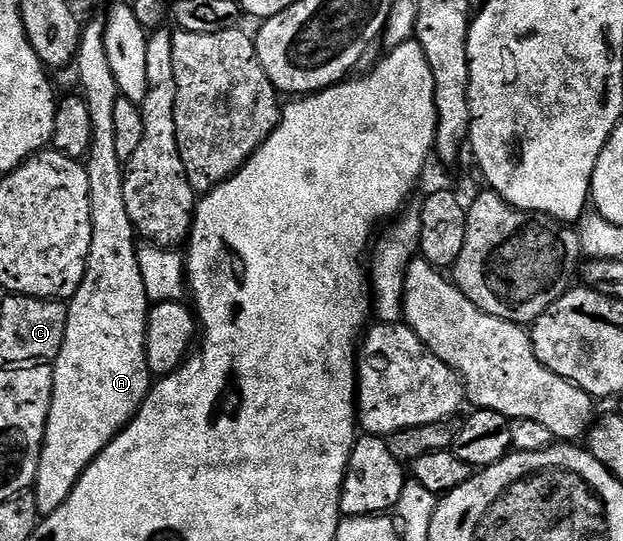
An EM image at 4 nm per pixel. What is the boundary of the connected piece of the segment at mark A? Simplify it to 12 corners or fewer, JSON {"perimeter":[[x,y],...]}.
{"perimeter":[[104,18],[91,109],[91,249],[31,488],[55,513],[149,396],[151,306],[115,153]]}

